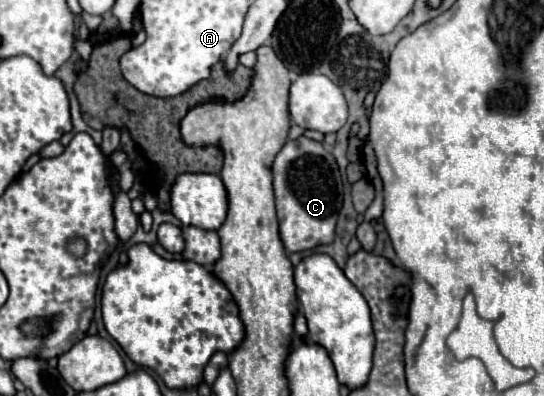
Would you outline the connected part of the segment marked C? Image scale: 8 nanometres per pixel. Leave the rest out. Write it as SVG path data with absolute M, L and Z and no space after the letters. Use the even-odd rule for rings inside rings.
M300 136L298 140L284 144L272 164L272 170L280 236L284 232L286 252L304 252L320 244L332 244L338 212L342 208L342 178L334 156L320 142Z

